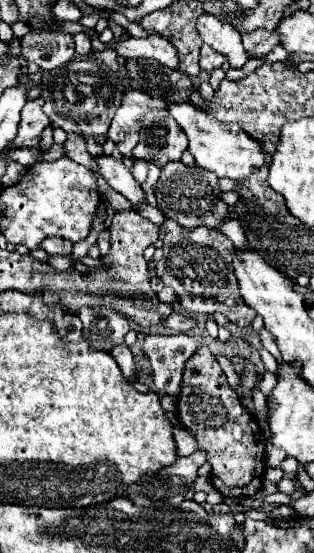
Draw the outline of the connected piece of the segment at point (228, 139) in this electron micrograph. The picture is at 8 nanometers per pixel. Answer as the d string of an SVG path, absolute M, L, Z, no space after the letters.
M190 102L186 104L170 104L170 116L178 122L178 126L184 130L188 136L188 148L196 160L196 166L208 168L216 172L220 178L234 178L234 180L244 180L248 178L254 170L264 168L272 164L272 156L264 150L264 144L246 132L238 128L238 124L224 124L218 122L214 116L204 114Z

